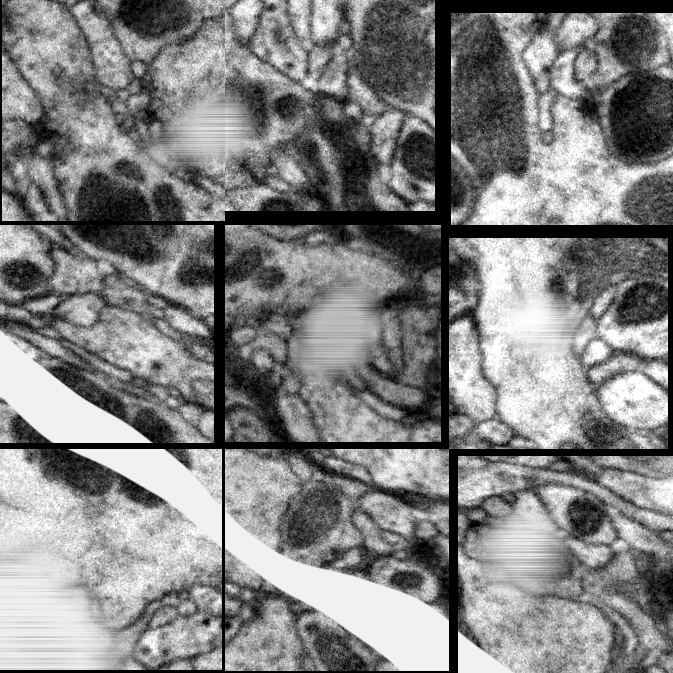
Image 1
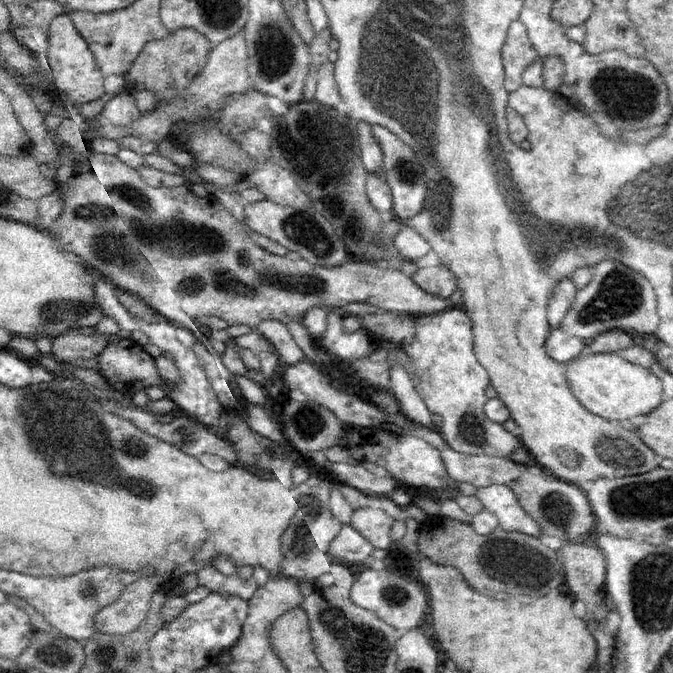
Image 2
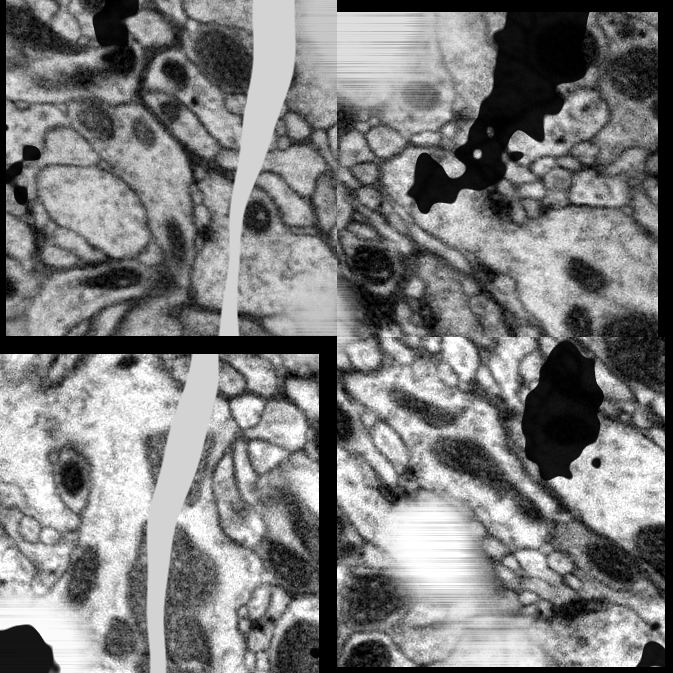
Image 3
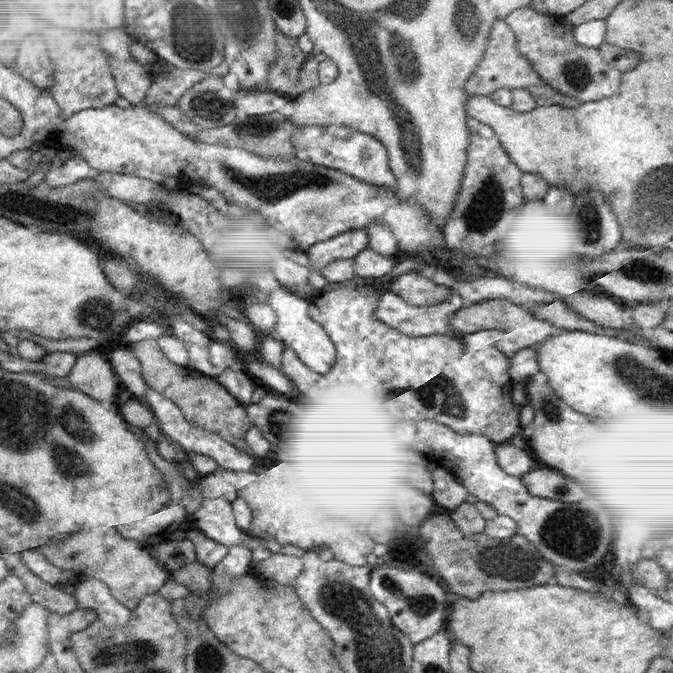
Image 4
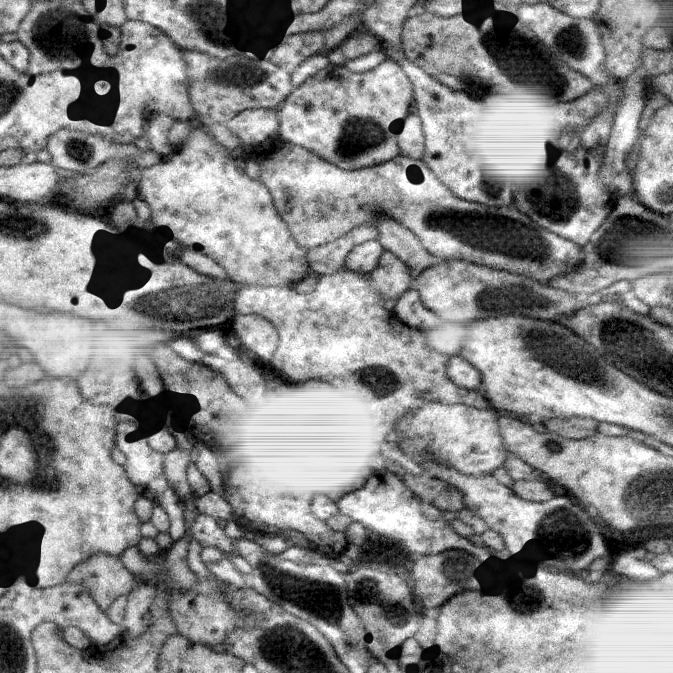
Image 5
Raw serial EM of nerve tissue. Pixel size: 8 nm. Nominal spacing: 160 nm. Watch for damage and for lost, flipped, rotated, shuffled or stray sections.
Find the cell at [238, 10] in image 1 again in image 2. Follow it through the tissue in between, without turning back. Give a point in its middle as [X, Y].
[226, 75]

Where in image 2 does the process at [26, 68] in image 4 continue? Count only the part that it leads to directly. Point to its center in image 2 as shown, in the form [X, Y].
[71, 65]

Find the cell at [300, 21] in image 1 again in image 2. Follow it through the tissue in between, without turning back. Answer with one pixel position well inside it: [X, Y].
[296, 5]

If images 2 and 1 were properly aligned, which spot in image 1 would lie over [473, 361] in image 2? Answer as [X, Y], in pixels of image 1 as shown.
[475, 380]

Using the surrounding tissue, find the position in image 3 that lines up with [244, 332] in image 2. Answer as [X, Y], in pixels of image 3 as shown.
[423, 352]

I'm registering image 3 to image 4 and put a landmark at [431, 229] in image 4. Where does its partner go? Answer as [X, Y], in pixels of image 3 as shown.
[162, 430]

